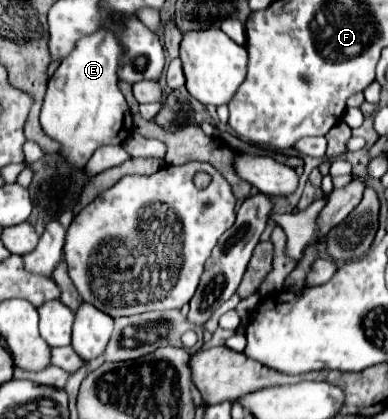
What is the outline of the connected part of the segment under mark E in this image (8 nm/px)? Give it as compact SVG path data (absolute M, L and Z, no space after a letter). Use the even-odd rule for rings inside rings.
M97 31L89 37L79 39L69 59L65 59L55 69L55 73L47 83L47 93L41 107L41 127L45 135L49 135L53 141L59 143L59 155L75 169L83 169L95 149L103 145L121 145L131 135L129 105L117 87L119 57L121 57L121 45L117 43L115 31Z

